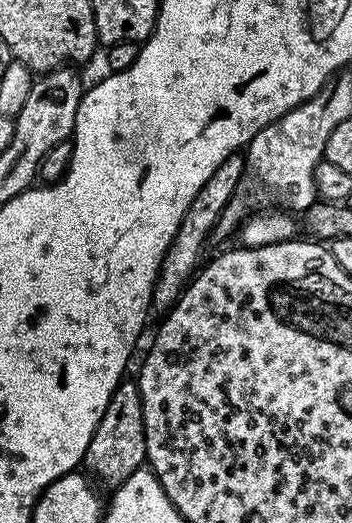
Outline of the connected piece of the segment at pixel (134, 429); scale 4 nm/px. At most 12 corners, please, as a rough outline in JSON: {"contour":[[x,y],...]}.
{"contour":[[137,380],[119,381],[84,469],[117,487],[146,464]]}

